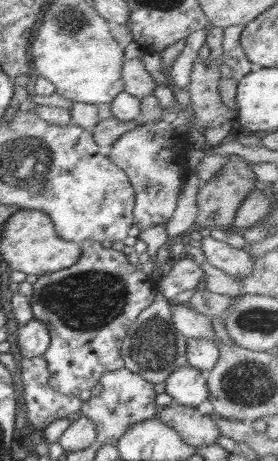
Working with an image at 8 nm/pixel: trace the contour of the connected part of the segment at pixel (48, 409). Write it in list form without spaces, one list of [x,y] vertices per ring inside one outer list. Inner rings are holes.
[[[44,356],[30,359],[19,357],[23,396],[26,404],[26,420],[32,424],[32,432],[40,431],[52,421],[67,418],[82,409],[82,400],[76,394],[62,394],[49,385],[48,364]]]

